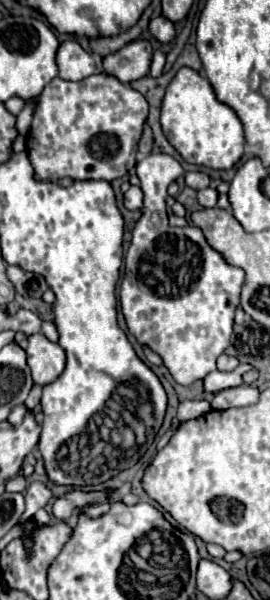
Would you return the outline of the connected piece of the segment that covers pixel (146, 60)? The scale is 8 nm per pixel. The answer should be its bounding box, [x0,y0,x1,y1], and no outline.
[102,40,152,84]

